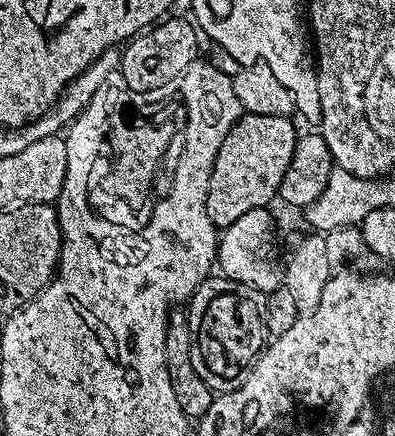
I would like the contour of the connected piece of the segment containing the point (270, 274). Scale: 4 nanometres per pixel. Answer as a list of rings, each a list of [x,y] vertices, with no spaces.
[[[262,207],[244,211],[244,215],[240,215],[240,219],[232,223],[232,227],[220,234],[220,240],[216,245],[217,272],[232,283],[259,289],[263,295],[276,291],[276,287],[283,285],[286,280],[284,257],[276,244],[274,221],[265,213],[266,211]]]

